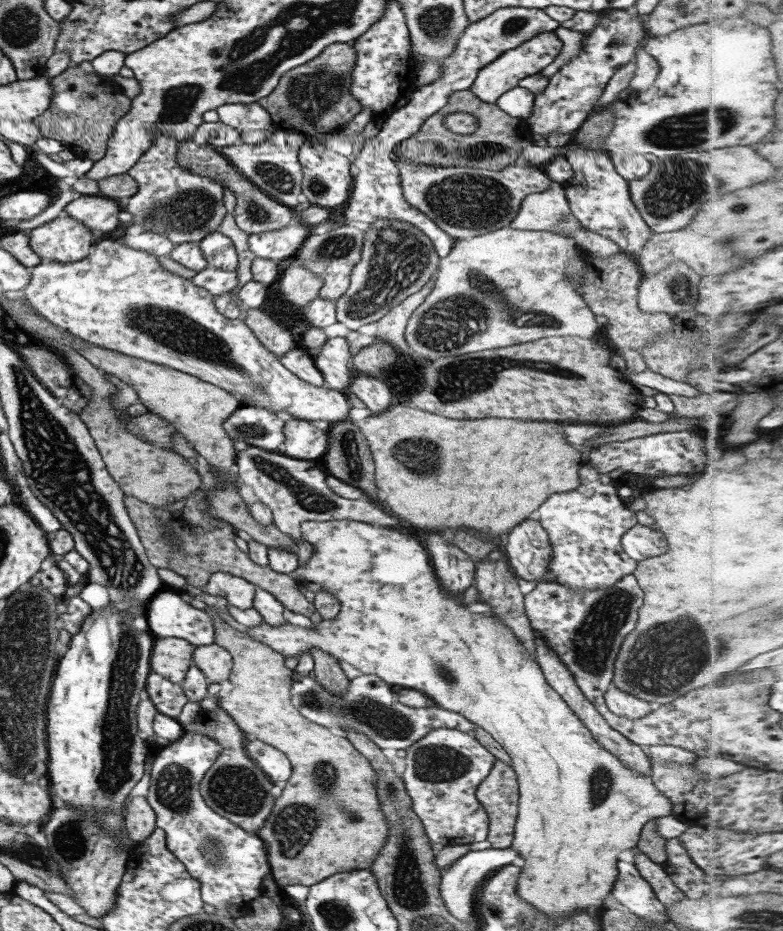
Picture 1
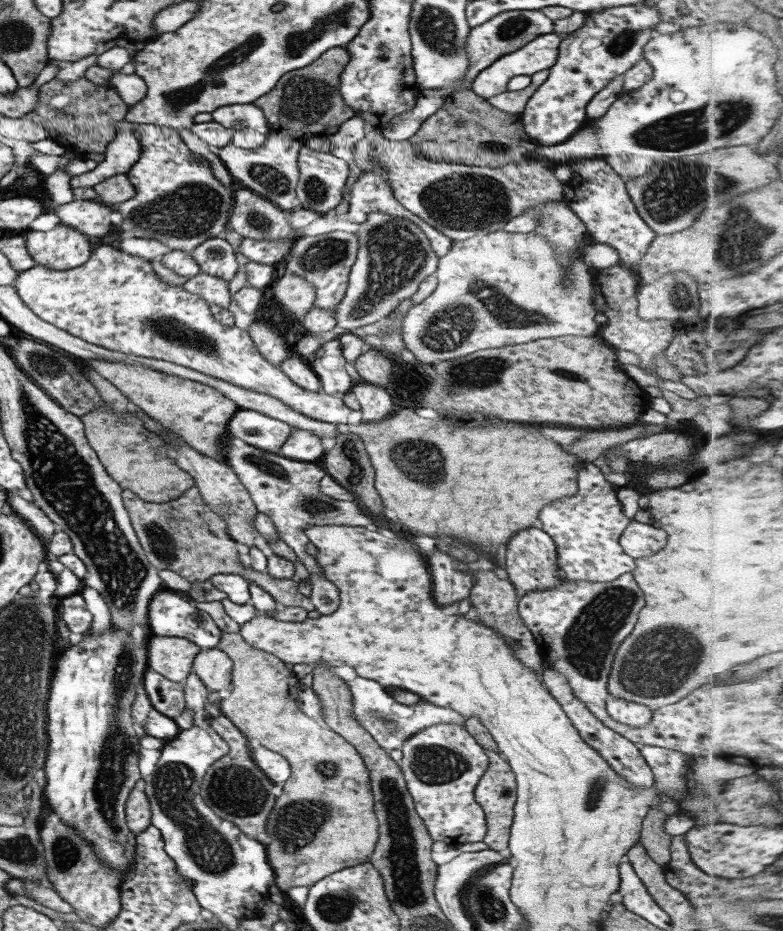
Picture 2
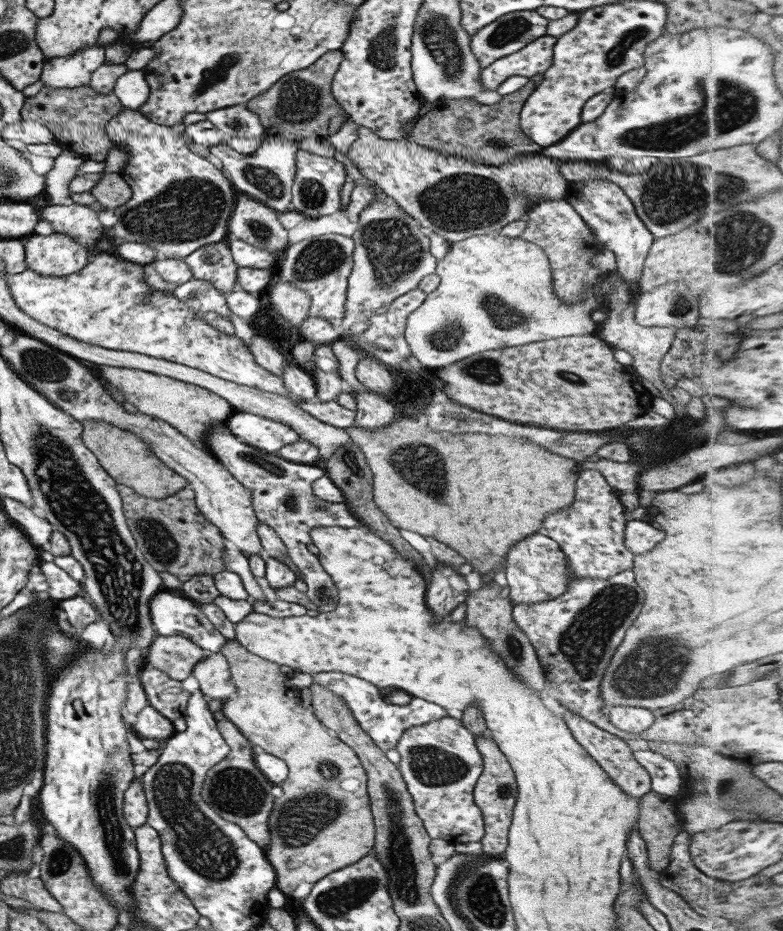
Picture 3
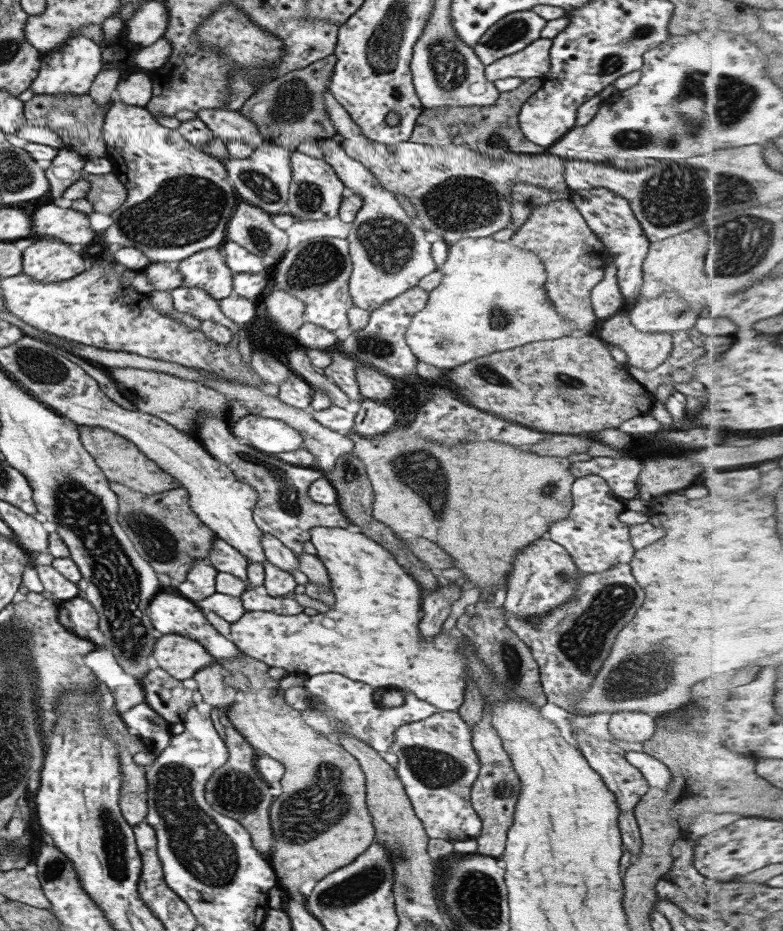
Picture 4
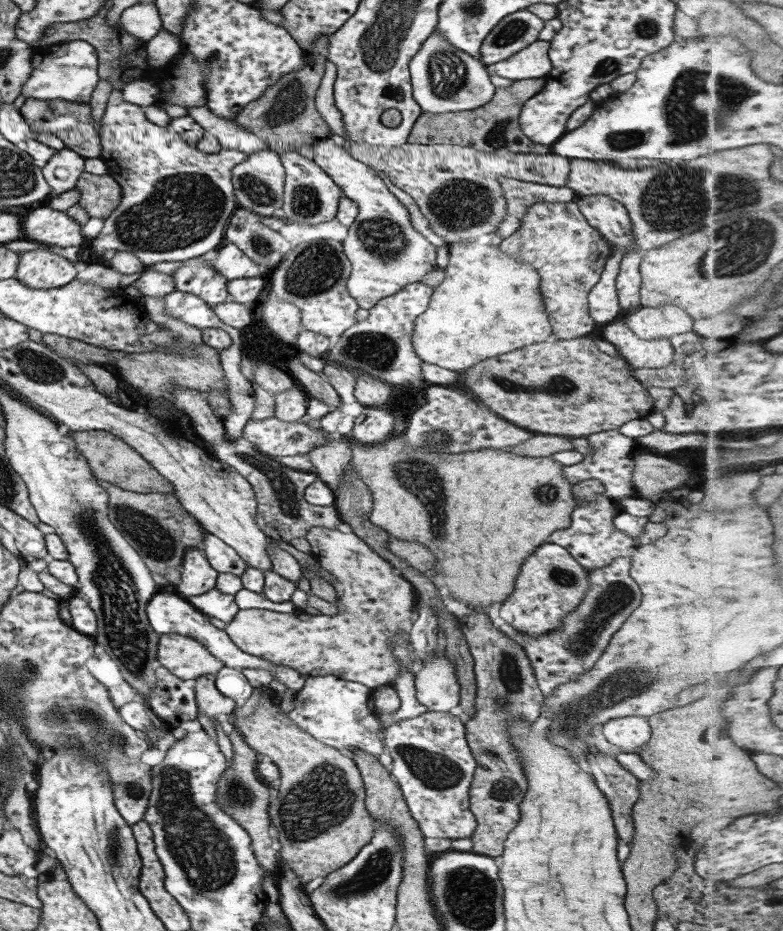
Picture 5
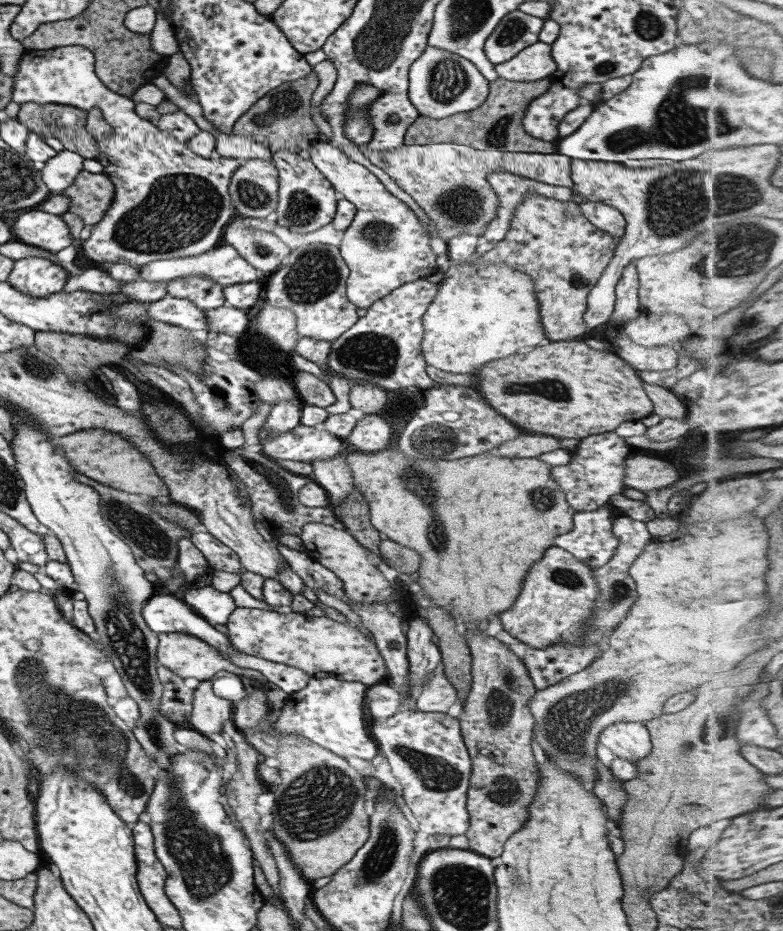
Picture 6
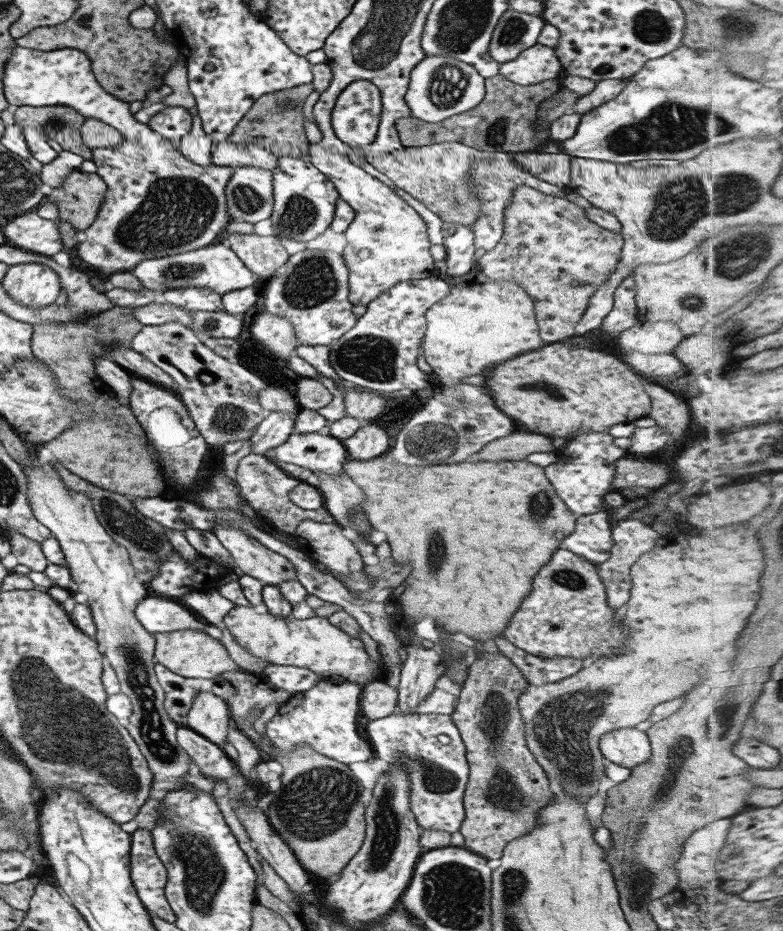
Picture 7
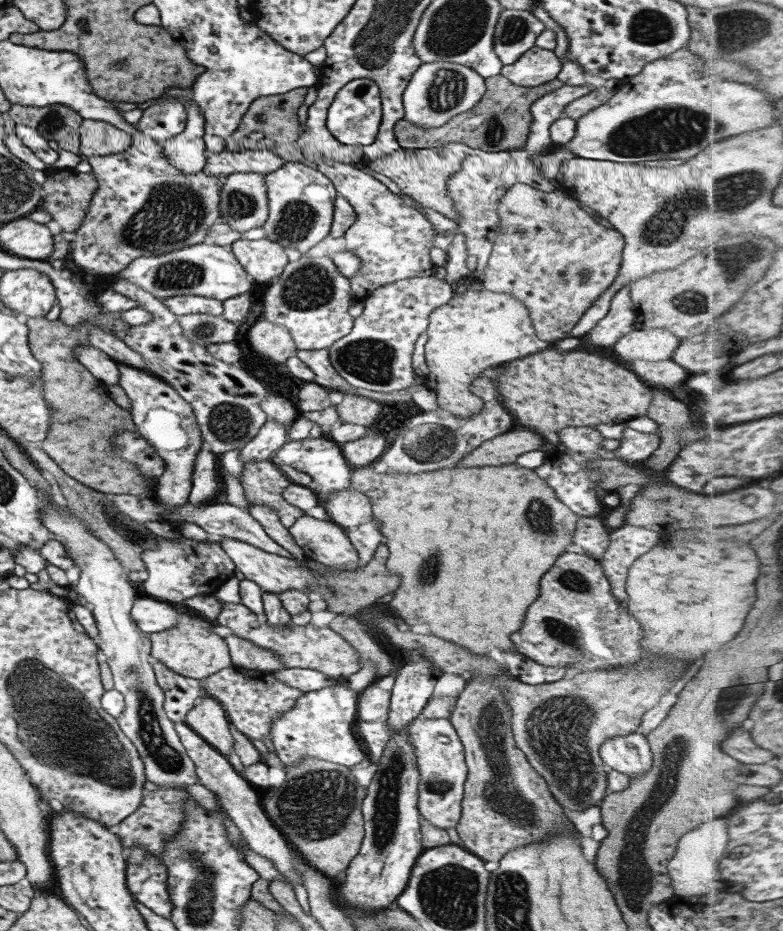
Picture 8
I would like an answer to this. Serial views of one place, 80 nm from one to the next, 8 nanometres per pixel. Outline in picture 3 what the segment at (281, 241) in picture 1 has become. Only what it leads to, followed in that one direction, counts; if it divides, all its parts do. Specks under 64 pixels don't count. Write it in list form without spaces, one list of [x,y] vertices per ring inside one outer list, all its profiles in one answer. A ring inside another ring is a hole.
[[[228,239],[227,246],[238,268],[249,267],[265,269],[274,267],[283,251],[279,250],[279,252],[273,252],[273,254],[271,254],[268,250],[251,246],[251,244],[247,244],[241,239]]]

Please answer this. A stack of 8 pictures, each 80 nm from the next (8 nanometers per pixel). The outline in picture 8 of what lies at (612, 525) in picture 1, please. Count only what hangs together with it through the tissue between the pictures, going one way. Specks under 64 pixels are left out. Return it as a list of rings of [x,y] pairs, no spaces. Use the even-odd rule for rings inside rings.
[[[578,517],[570,544],[581,548],[585,555],[598,561],[608,545],[605,525],[597,517]]]

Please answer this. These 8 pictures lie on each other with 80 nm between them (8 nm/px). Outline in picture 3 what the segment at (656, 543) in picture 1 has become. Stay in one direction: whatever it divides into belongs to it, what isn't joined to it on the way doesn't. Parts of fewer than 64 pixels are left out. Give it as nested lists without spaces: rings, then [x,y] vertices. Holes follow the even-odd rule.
[[[631,519],[625,523],[623,544],[633,555],[649,552],[661,540],[663,530],[651,522]]]

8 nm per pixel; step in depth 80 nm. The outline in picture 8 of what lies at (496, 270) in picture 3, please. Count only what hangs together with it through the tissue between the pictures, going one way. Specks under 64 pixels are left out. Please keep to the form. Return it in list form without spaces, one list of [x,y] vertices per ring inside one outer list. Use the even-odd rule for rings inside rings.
[[[469,275],[461,278],[464,285],[459,296],[428,314],[424,360],[429,373],[421,382],[435,392],[436,404],[459,418],[478,413],[483,401],[470,391],[470,382],[485,368],[504,364],[538,353],[551,346],[536,337],[528,310],[509,294],[484,290]]]

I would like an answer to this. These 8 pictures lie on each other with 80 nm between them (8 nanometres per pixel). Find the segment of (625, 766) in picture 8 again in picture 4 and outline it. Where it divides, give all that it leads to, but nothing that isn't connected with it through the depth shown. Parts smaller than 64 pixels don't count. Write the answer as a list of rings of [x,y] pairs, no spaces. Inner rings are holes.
[[[615,712],[607,723],[608,731],[615,738],[614,741],[624,745],[626,742],[643,742],[654,733],[654,716],[645,712]]]

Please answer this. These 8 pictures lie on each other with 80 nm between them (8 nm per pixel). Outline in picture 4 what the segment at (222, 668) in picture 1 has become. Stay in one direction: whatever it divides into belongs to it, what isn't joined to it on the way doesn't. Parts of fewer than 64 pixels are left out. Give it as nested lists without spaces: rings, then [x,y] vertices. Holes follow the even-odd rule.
[[[216,660],[215,664],[197,670],[193,676],[203,702],[219,711],[229,709],[234,704],[236,693],[234,688],[223,682],[221,668],[222,666]]]

